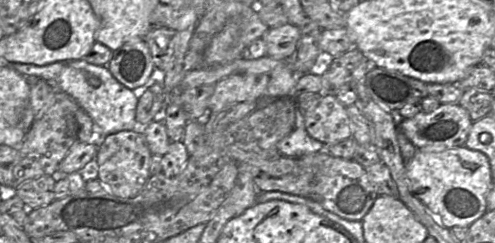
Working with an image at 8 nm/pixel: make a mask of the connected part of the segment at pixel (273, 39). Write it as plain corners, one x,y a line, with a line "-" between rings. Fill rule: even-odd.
290,22
269,28
262,36
267,45
267,55
277,60
289,58
296,52
300,36
301,29

